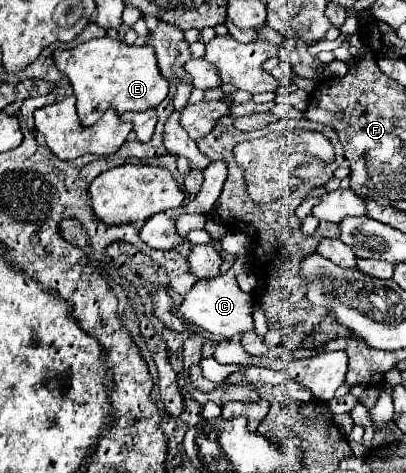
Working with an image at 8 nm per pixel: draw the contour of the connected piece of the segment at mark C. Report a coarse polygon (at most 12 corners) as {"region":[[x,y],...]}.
{"region":[[229,274],[197,280],[179,314],[213,336],[253,330],[251,294]]}

